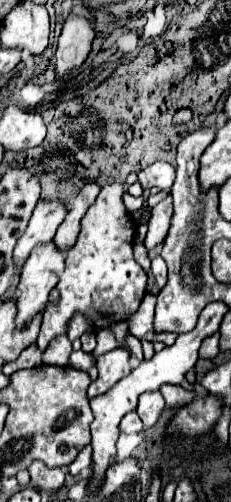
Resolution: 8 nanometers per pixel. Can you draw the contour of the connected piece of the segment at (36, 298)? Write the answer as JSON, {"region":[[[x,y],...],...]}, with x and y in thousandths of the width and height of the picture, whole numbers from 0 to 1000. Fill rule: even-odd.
{"region":[[[225,482],[147,494],[87,542],[78,594],[69,594],[69,645],[121,645],[208,602],[216,582],[251,566],[277,538],[277,506]]]}

